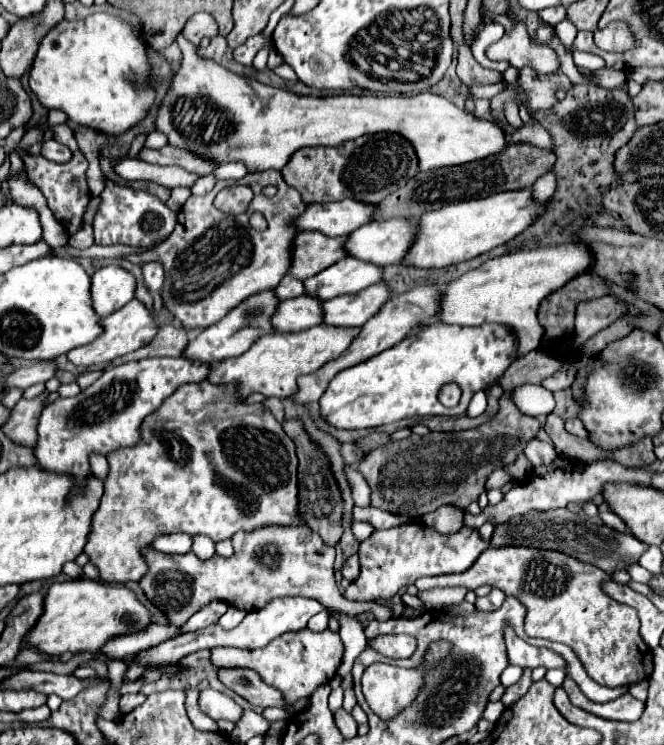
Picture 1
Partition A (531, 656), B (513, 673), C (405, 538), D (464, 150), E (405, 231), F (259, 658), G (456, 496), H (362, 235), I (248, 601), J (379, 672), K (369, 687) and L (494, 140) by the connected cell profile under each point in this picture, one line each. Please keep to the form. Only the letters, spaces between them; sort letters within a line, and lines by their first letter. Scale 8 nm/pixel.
A
B
C
D L
E H
F
G
I
J K

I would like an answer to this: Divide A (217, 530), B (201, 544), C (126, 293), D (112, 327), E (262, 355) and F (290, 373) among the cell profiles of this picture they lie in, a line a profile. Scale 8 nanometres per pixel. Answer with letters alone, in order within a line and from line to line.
A
B
C
D
E F

